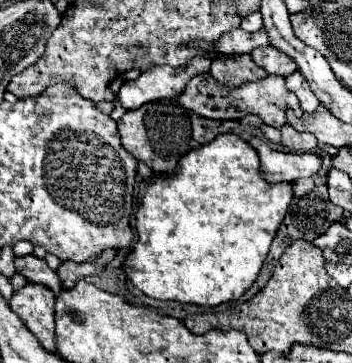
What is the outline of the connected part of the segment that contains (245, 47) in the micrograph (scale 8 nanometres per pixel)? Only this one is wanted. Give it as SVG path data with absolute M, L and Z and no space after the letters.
M264 27L255 33L235 29L235 31L231 31L231 33L227 33L225 37L219 39L217 49L219 49L219 53L235 55L235 53L251 53L257 47L268 45L270 45L270 42Z

